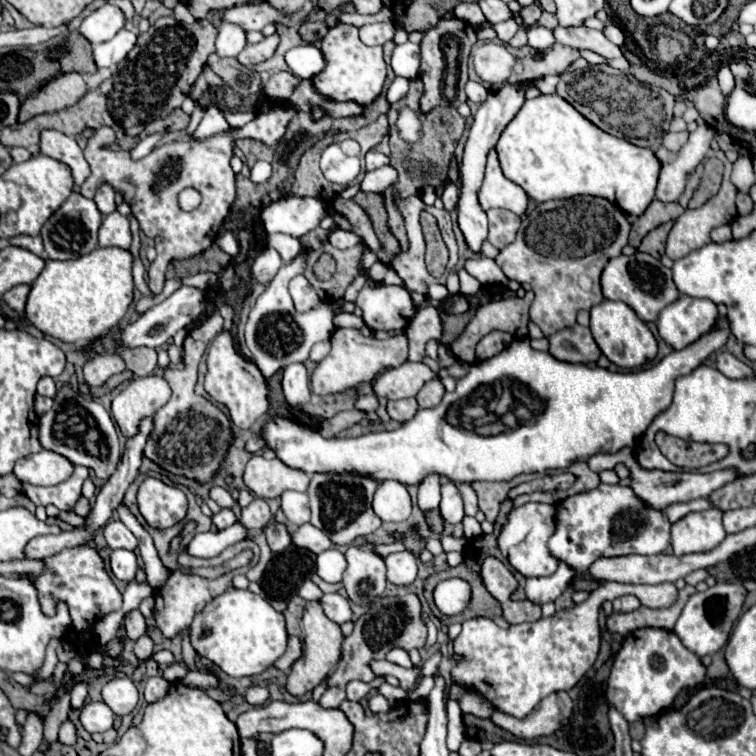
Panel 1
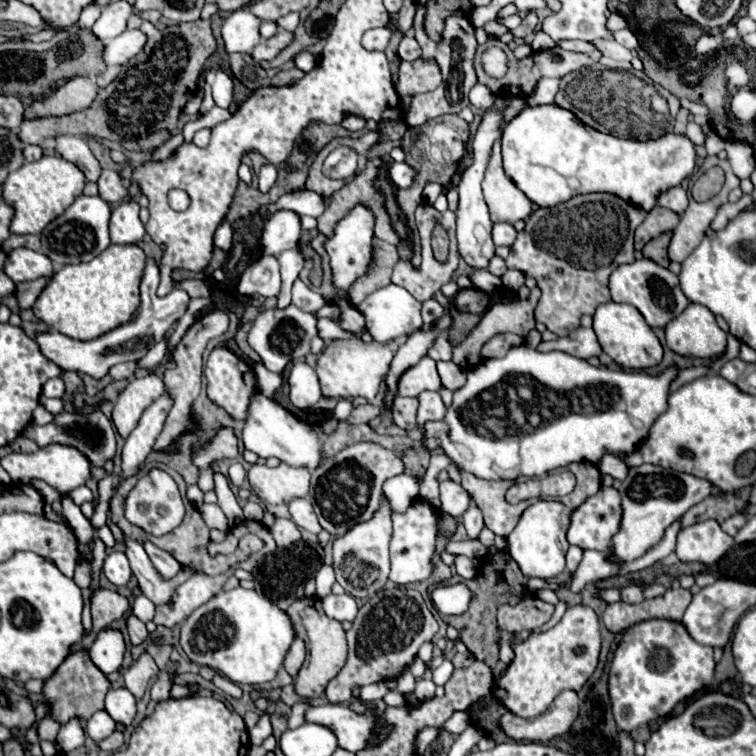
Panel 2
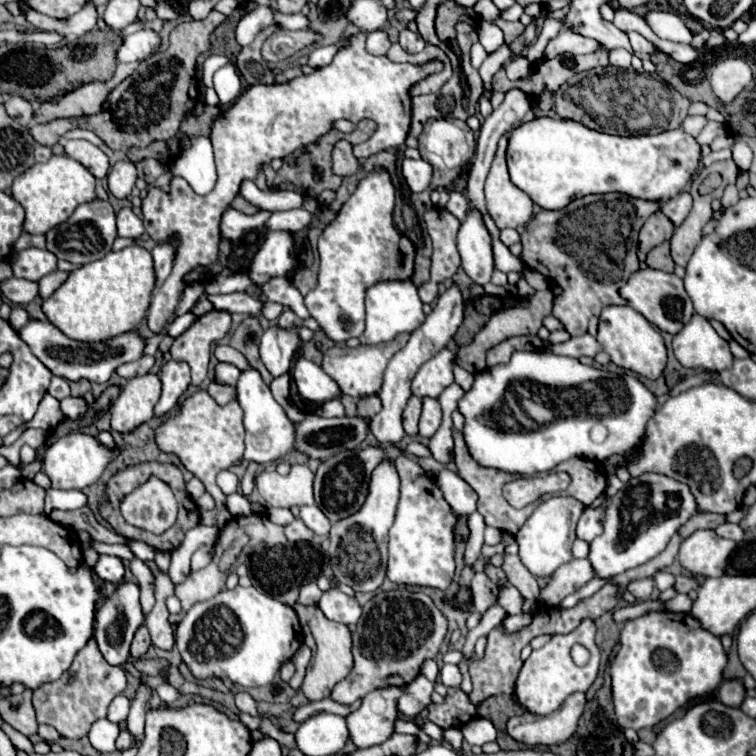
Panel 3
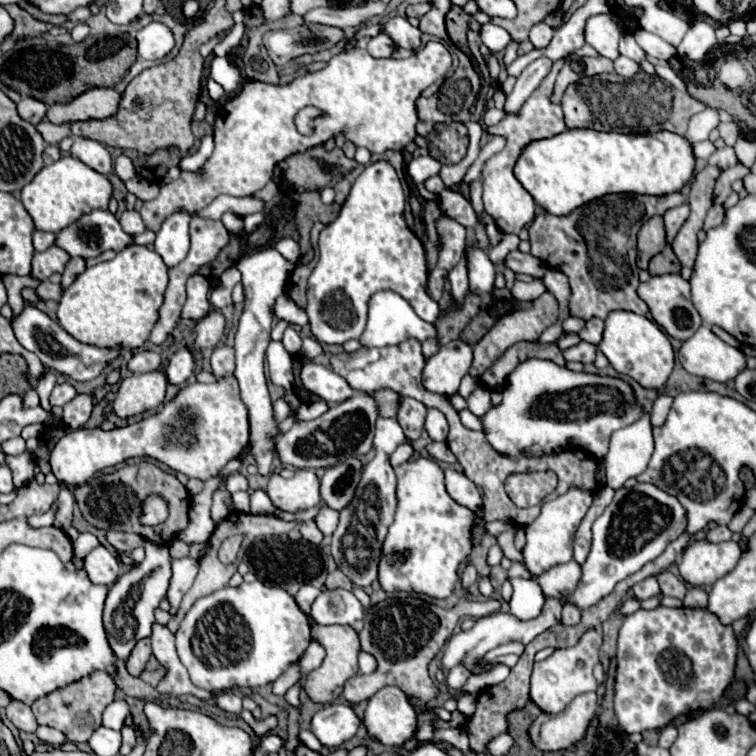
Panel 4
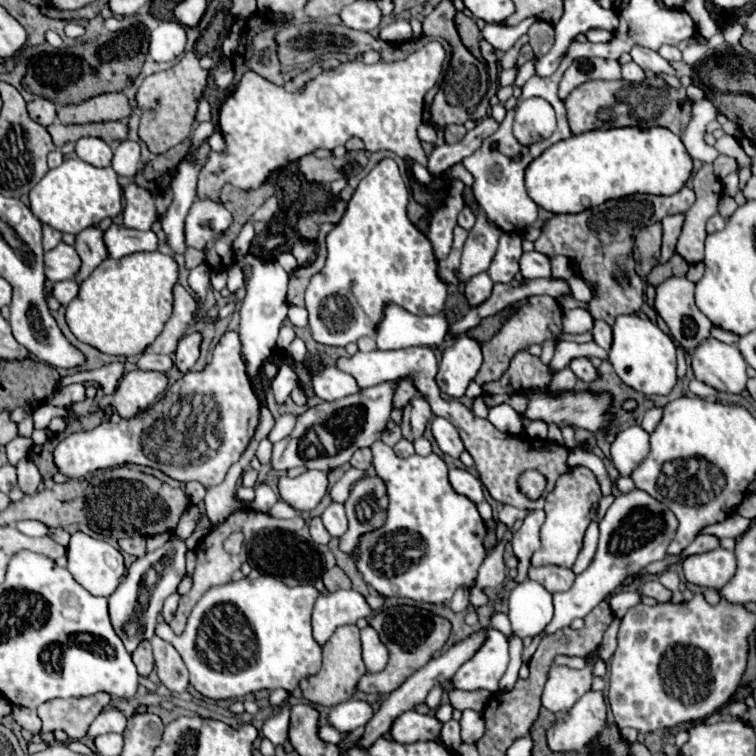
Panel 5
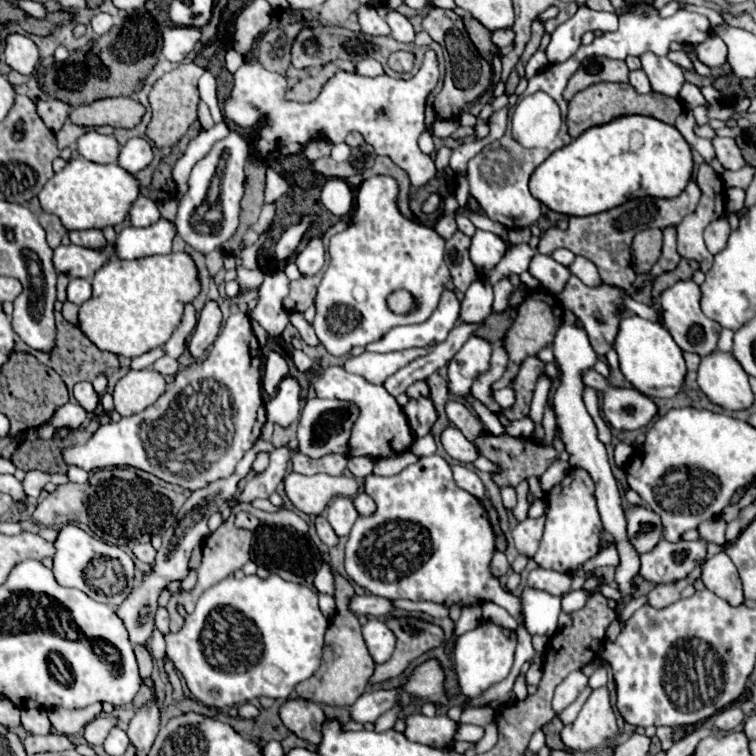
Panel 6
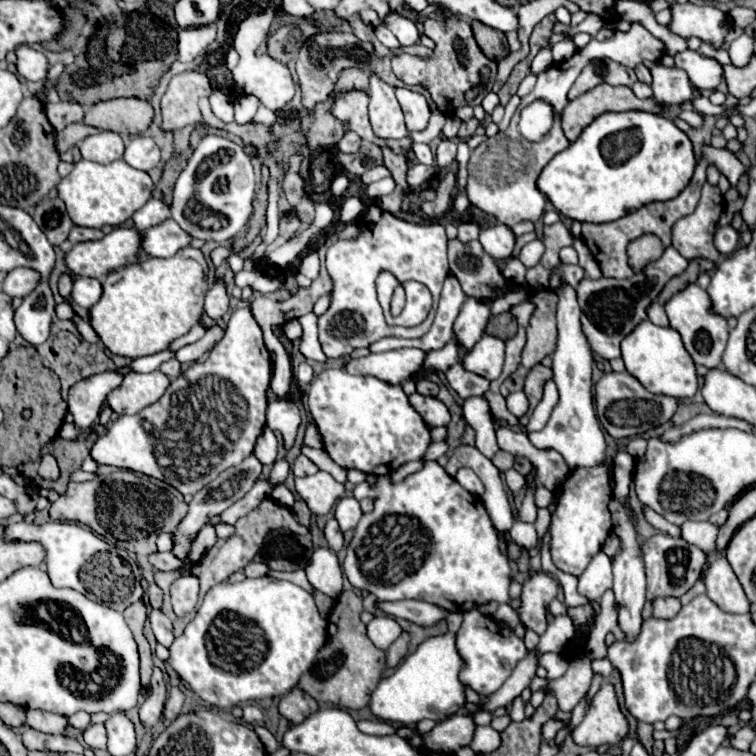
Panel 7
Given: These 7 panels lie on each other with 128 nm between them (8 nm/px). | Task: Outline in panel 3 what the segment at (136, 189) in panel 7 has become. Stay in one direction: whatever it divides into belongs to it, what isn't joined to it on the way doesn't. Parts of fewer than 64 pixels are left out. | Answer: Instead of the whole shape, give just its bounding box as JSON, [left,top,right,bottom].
[12,156,96,234]

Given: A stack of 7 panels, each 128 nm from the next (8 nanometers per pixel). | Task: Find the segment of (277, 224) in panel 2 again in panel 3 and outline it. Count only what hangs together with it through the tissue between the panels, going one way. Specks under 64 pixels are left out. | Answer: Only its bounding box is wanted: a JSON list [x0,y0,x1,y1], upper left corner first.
[248,232,296,286]

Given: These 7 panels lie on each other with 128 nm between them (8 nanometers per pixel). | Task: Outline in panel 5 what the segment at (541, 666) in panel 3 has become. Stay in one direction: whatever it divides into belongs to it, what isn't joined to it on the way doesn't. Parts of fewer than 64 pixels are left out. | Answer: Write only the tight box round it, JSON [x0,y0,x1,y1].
[542,660,592,714]

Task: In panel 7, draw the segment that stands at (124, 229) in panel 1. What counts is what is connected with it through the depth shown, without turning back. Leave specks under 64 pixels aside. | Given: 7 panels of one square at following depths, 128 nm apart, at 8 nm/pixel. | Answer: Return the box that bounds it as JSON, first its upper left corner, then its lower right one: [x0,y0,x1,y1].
[132,198,172,230]

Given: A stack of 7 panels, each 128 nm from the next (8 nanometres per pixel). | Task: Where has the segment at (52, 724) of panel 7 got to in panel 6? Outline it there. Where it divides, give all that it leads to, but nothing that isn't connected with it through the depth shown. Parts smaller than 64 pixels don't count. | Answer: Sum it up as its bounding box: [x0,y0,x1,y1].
[22,708,52,734]

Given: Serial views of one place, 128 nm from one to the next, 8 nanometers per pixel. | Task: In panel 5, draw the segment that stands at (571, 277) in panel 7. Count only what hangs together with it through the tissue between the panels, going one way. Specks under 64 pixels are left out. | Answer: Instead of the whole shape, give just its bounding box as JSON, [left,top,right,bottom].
[520,250,552,280]

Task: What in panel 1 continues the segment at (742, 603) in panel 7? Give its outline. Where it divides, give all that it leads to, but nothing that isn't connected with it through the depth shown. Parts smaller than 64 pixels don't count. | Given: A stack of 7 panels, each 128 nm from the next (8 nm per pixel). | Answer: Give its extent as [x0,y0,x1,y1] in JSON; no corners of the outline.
[672,510,726,556]

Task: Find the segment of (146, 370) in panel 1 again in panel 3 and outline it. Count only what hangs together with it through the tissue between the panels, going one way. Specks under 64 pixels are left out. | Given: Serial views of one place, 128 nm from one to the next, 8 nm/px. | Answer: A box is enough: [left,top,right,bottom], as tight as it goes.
[168,312,196,336]

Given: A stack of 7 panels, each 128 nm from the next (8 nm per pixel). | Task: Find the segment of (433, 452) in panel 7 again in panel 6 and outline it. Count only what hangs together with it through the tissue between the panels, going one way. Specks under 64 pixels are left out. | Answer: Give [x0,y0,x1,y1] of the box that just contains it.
[373,452,420,476]

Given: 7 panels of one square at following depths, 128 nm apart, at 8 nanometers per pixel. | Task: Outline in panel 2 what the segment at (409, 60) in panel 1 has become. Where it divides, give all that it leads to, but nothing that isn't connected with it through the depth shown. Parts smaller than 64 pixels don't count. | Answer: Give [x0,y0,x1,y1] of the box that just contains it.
[398,36,422,60]

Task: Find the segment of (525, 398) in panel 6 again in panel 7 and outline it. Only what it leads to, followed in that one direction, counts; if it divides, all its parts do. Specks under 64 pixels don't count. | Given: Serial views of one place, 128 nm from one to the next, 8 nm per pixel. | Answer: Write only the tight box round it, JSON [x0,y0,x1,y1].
[520,364,552,426]

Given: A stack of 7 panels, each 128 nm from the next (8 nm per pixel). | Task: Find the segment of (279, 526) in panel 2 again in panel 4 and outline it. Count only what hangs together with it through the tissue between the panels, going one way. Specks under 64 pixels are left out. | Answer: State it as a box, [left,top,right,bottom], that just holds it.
[300,520,324,544]

